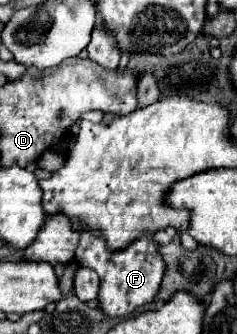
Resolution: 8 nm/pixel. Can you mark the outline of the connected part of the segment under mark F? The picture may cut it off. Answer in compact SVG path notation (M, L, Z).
M85 230L85 234L81 234L81 238L79 238L79 246L75 250L75 260L79 262L79 266L87 266L99 274L101 310L111 318L127 316L135 308L149 304L155 298L159 284L163 280L163 272L165 272L163 256L159 254L153 234L139 236L139 240L131 242L123 250L109 250L101 234L97 234L93 230Z

